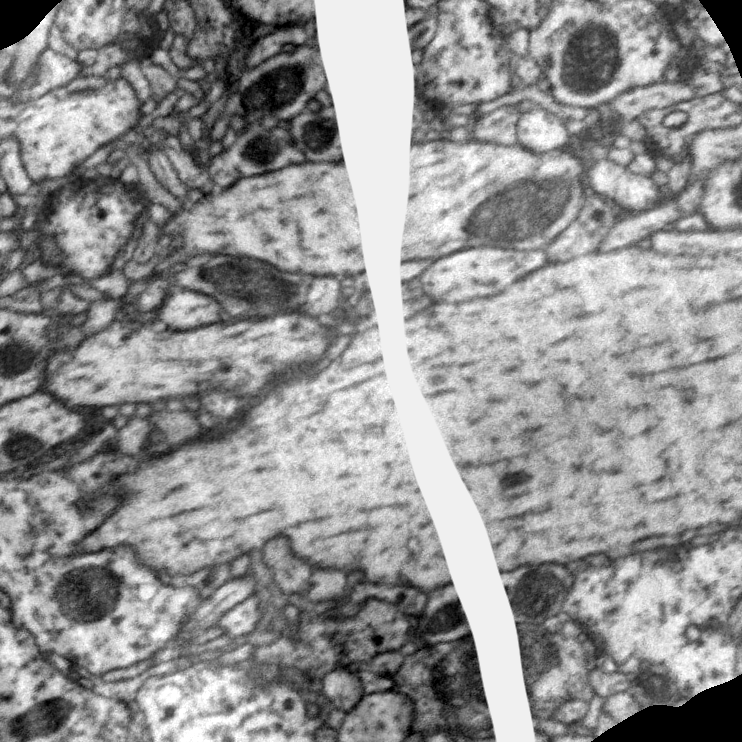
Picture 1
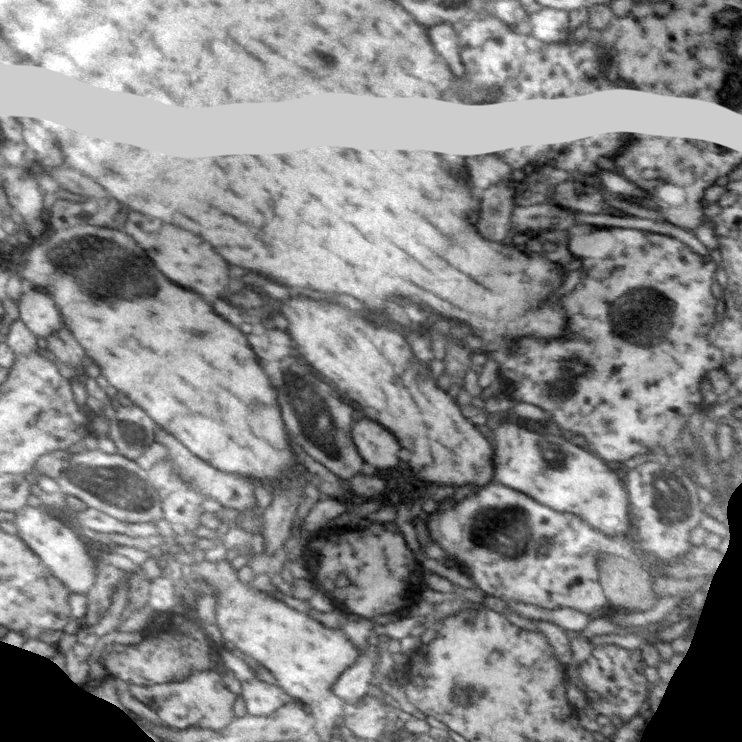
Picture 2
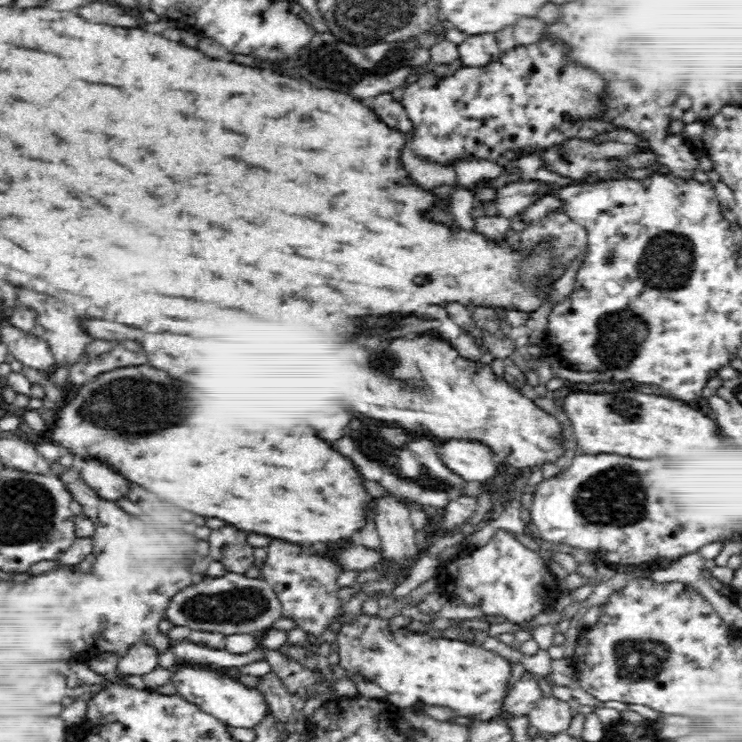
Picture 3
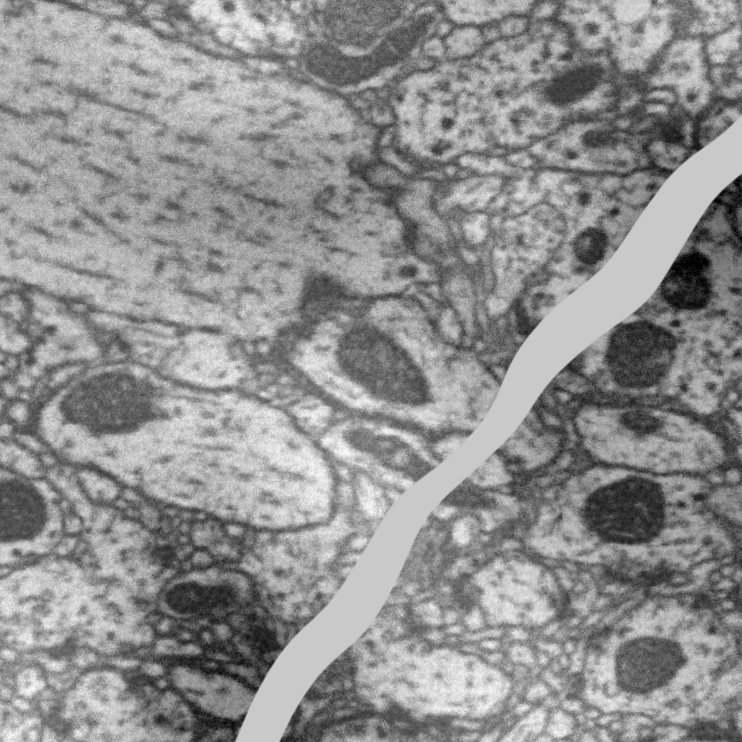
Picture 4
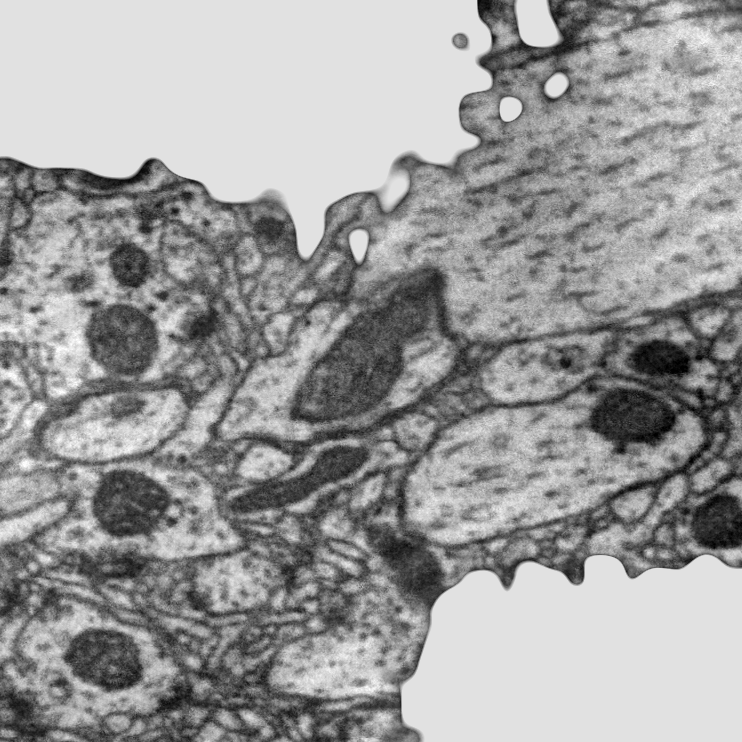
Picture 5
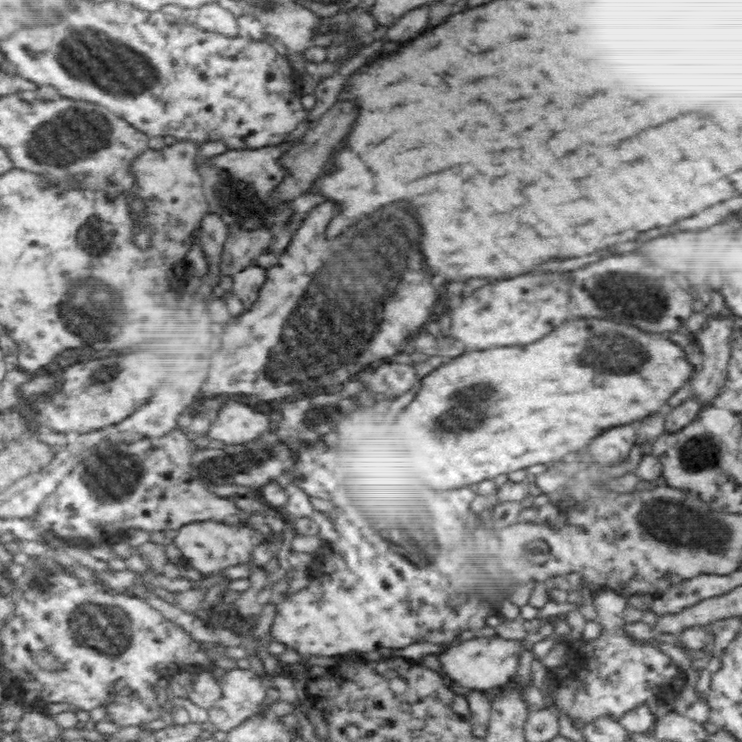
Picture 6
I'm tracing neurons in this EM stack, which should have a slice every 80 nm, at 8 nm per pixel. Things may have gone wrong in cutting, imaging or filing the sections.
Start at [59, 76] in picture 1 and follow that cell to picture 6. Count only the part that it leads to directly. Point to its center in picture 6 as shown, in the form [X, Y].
[265, 737]

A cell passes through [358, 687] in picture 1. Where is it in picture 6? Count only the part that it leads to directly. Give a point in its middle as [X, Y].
[212, 18]

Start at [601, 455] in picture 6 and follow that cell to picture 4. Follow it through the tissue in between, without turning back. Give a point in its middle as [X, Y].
[100, 489]

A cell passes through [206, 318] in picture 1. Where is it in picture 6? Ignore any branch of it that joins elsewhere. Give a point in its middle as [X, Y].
[237, 424]

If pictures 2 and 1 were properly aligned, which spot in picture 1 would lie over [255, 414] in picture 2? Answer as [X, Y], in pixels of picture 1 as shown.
[274, 236]

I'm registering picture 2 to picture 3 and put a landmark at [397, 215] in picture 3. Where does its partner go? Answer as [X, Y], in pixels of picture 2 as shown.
[405, 195]

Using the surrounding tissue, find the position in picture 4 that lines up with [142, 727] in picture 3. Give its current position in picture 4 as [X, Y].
[126, 715]

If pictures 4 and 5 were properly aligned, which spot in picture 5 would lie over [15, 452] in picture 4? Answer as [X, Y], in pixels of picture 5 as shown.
[719, 457]

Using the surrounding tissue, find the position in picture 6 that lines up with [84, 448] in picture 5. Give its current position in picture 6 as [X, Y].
[61, 419]

